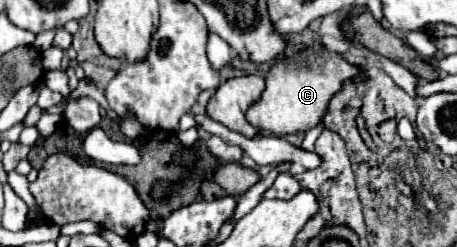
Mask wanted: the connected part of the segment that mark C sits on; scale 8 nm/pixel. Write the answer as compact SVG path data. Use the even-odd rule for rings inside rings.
M310 45L282 63L274 63L266 75L266 89L248 111L246 119L262 131L272 135L290 135L290 133L306 133L322 121L328 101L342 87L342 83L354 77L358 69L342 59L338 53L328 51L322 45Z

